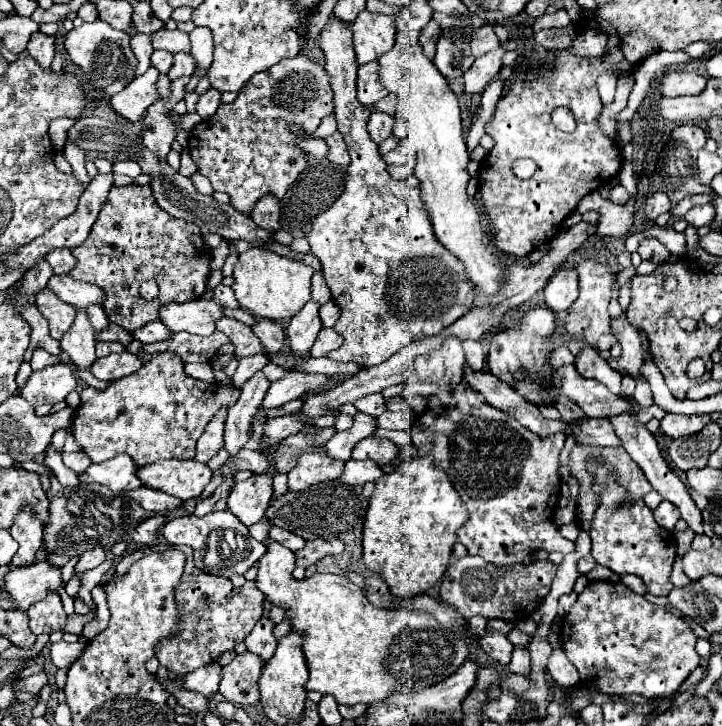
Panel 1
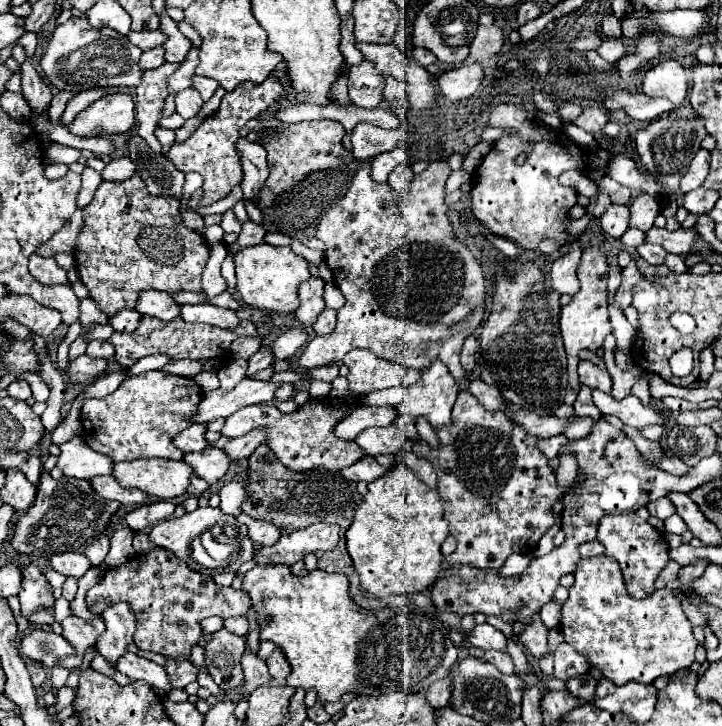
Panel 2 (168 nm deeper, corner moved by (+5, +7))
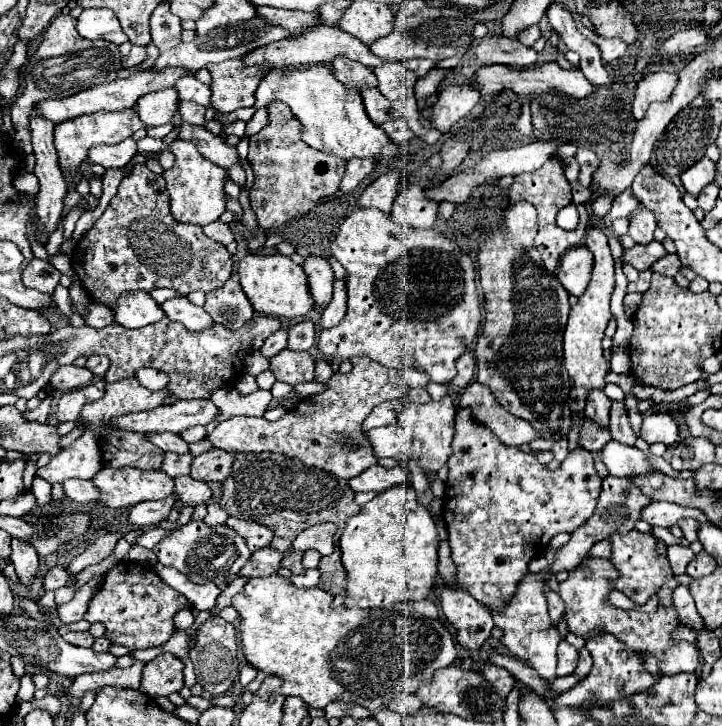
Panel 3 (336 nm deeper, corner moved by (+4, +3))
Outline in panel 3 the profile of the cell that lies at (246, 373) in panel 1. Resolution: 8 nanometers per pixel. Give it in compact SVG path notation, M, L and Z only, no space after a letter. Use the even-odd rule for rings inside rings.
M311 320L299 322L289 330L289 344L291 350L309 350L315 342L315 324Z

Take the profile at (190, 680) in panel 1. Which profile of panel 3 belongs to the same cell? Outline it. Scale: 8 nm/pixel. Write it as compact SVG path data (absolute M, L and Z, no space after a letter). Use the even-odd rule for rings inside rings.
M164 653L145 664L141 672L139 690L155 698L155 696L169 696L173 692L179 692L181 688L183 688L183 662L179 658Z

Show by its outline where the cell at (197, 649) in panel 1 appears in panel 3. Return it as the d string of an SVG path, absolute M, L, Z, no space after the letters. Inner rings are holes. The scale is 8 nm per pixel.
M127 560L117 564L105 574L103 586L89 602L85 620L101 622L105 626L105 638L111 644L119 644L129 650L145 650L153 646L163 646L171 638L171 634L175 632L173 616L183 608L193 608L193 606L185 596L169 588L155 574L153 568Z

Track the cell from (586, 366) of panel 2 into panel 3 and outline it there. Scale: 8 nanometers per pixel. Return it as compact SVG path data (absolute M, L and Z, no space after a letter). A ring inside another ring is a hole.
M593 390L589 392L587 398L587 408L585 408L585 416L599 424L599 426L607 426L609 424L609 410L611 410L611 400L603 394L603 390Z

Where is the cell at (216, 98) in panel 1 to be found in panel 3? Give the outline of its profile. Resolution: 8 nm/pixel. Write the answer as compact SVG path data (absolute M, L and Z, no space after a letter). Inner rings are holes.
M183 76L175 82L175 90L179 92L179 100L193 100L197 104L209 104L211 90L203 82L199 82L195 76Z

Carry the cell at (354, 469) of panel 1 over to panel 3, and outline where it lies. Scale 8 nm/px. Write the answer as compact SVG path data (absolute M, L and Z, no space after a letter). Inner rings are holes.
M375 464L371 468L367 468L363 474L355 476L349 480L349 486L355 490L355 492L383 492L387 488L393 488L393 486L399 486L399 484L405 484L409 480L407 472L403 466L395 466L391 470Z

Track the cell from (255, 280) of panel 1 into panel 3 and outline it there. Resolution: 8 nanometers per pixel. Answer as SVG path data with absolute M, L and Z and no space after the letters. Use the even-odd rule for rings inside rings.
M247 254L239 262L239 280L245 296L249 298L255 312L275 318L299 318L313 308L313 296L309 292L307 274L299 264L281 254L271 256L253 256Z

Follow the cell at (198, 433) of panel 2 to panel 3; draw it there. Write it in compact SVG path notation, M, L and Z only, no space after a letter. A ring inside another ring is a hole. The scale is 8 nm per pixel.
M153 432L153 434L145 434L145 436L147 436L147 440L151 440L151 444L161 448L163 452L175 452L175 454L187 454L189 452L189 444L185 440L181 440L179 434Z

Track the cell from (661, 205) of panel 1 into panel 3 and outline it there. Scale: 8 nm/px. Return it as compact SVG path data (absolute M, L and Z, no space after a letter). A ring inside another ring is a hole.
M639 210L629 224L629 236L635 240L635 244L649 244L653 240L653 232L657 228L655 214L649 210Z

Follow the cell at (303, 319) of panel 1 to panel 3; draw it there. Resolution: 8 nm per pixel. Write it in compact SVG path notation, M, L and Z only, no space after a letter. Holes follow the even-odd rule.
M307 256L303 262L303 270L309 276L309 288L315 298L315 306L325 308L333 292L333 270L329 262L319 256Z

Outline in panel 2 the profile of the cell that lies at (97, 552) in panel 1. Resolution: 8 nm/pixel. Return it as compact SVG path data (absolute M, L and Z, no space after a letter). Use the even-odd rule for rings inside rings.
M62 552L62 554L54 554L50 558L52 562L52 568L62 572L64 576L74 576L74 578L80 578L86 574L86 570L92 566L90 560L80 554L80 552Z

